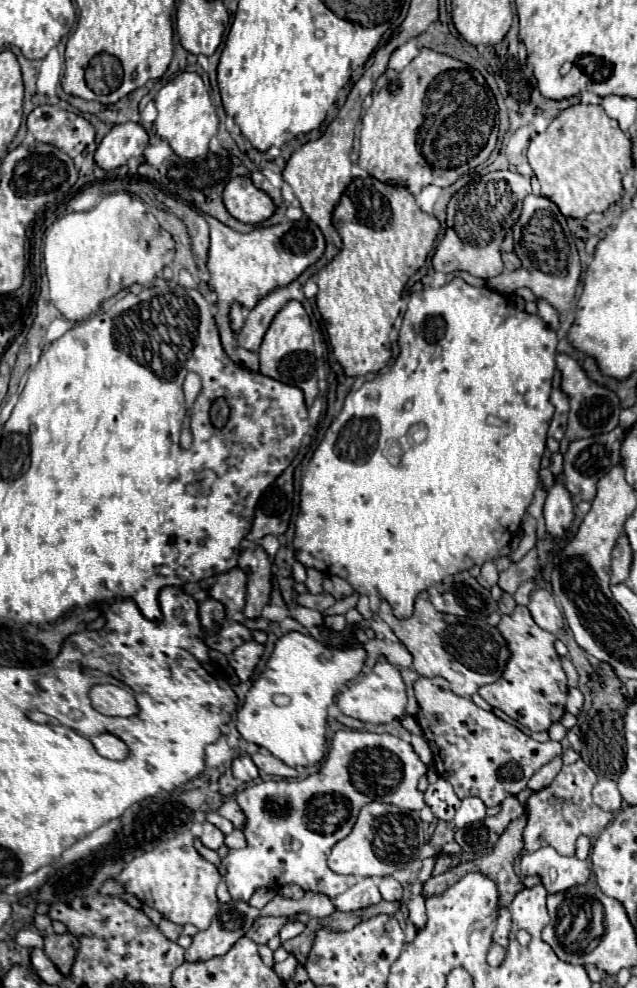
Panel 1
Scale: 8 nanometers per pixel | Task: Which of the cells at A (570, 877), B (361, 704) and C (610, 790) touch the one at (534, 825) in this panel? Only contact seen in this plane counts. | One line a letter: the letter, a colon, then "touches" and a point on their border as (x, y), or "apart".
A: touches (553, 848)
B: apart
C: touches (595, 802)

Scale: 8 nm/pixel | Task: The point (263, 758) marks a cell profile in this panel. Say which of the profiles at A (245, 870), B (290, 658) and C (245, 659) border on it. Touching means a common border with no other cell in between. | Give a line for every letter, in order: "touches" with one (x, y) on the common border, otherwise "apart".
A: touches (284, 777)
B: touches (285, 762)
C: apart

